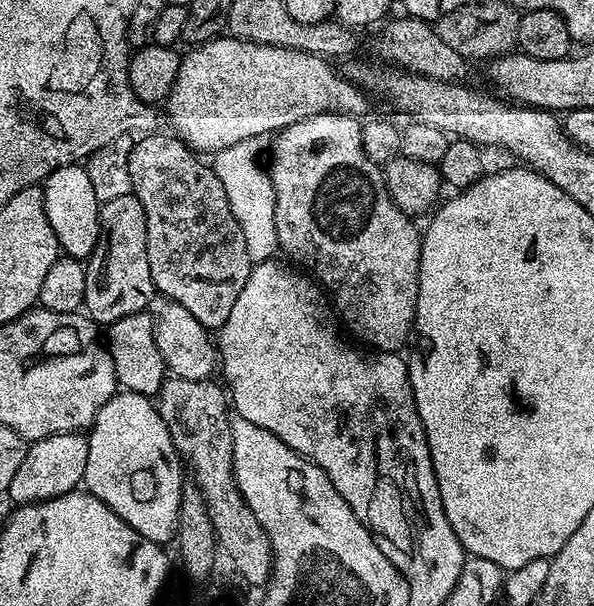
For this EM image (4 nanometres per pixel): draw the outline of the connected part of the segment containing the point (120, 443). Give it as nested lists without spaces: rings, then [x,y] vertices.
[[[118,391],[99,411],[87,433],[87,471],[84,488],[97,496],[119,519],[126,521],[141,537],[151,539],[157,545],[168,546],[176,538],[179,523],[179,503],[183,484],[183,462],[177,456],[167,423],[163,423],[161,412],[150,398],[141,393]]]

